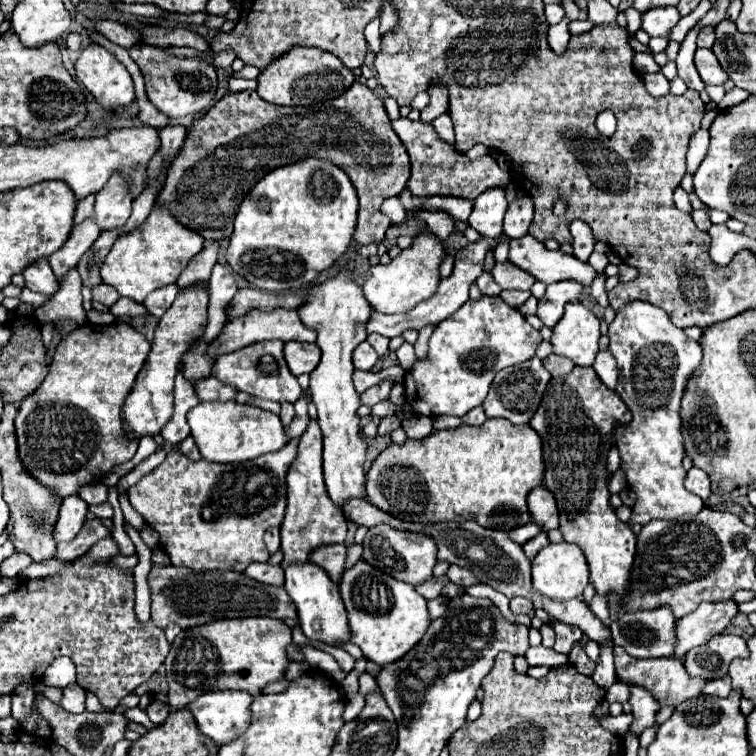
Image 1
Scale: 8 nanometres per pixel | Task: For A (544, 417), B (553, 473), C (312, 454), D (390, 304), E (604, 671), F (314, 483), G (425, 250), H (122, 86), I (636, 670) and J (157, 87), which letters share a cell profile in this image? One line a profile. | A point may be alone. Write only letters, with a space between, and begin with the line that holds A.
A B
C F
D G
E
H
I
J

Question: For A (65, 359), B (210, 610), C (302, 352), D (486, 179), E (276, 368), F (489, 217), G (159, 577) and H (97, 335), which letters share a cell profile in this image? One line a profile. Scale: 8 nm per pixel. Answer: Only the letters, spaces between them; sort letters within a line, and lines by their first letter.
A H
B G
C
D
E
F

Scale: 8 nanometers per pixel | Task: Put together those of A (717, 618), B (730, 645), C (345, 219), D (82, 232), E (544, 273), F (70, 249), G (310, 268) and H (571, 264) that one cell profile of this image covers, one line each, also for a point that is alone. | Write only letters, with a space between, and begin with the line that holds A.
A
B
C G
D F
E H

